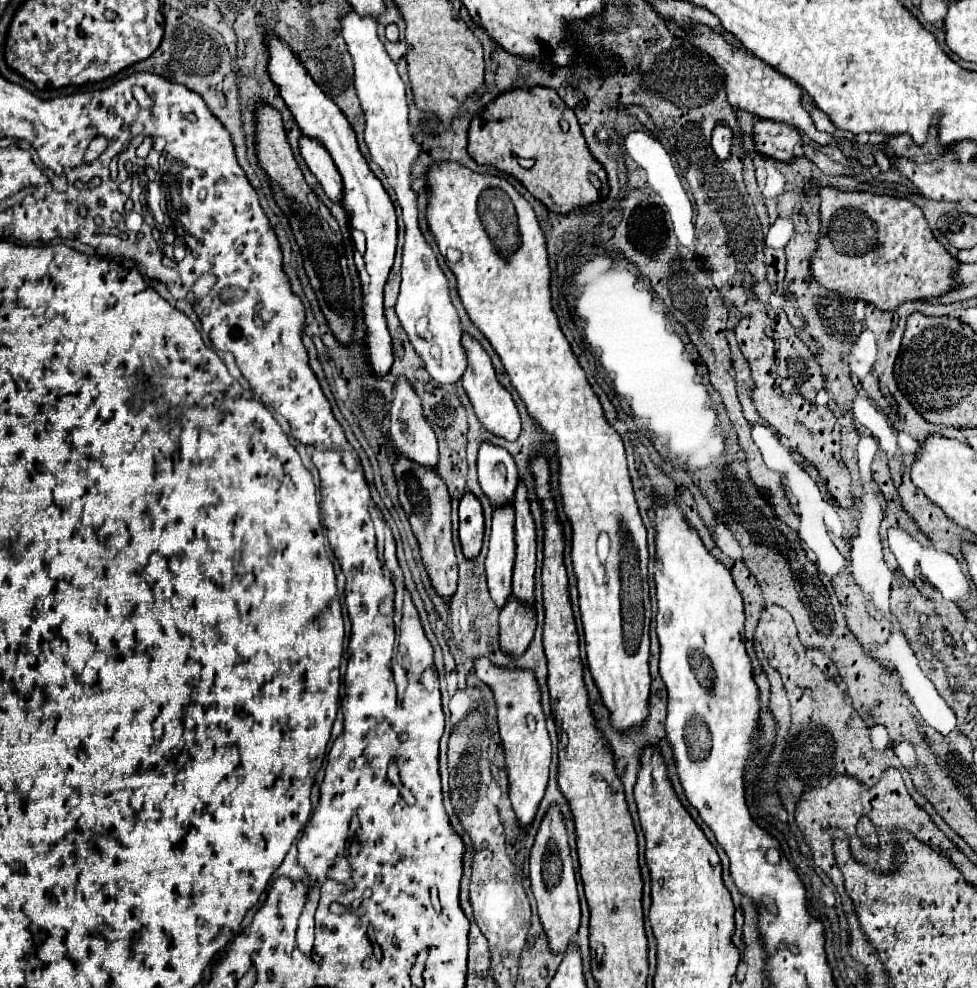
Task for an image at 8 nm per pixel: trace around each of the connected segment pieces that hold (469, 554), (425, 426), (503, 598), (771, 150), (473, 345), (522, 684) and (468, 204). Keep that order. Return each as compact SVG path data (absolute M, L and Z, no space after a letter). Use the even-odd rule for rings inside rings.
M467 492L459 504L459 538L465 558L475 558L483 542L483 508L481 502Z
M399 376L399 378L395 380L395 390L393 390L393 394L395 394L395 396L393 396L391 410L389 410L389 420L391 420L389 434L391 434L397 450L403 452L403 454L407 454L411 460L415 460L415 462L419 462L419 464L437 466L437 458L439 458L437 438L435 438L433 428L429 426L429 422L427 422L427 418L425 418L421 400L419 400L417 392L413 390L411 382L409 382L405 376Z
M501 504L493 510L493 526L489 538L489 552L485 558L485 572L493 602L503 608L511 594L511 574L515 562L515 532L513 506Z
M759 120L755 126L755 144L757 150L767 158L793 162L799 158L795 154L795 148L801 146L801 134L793 126Z
M463 332L463 336L461 336L461 344L463 344L465 356L467 356L467 368L465 368L463 376L461 376L461 382L463 382L463 388L465 388L467 396L473 402L473 408L475 408L475 414L477 414L479 422L483 424L485 430L489 430L495 436L501 436L505 440L517 440L517 436L521 432L519 412L515 408L515 402L513 402L511 394L497 382L489 354L467 332Z
M487 658L475 660L475 670L477 670L477 678L489 684L489 688L495 694L497 712L499 712L499 732L505 748L505 762L507 762L507 774L511 786L509 798L513 802L517 822L523 828L527 828L535 818L539 802L543 800L547 780L549 780L549 766L551 766L551 738L541 708L541 690L533 670L495 666Z
M443 162L439 166L431 166L427 184L427 222L431 232L435 234L439 250L445 252L449 248L455 248L461 252L459 262L449 264L451 272L457 278L459 298L471 322L483 332L493 350L499 354L511 386L523 400L529 416L555 444L555 460L559 462L559 494L563 502L563 512L567 514L573 532L571 562L577 576L589 670L601 692L603 704L611 712L613 724L619 730L627 730L629 726L647 718L651 676L647 664L647 630L643 632L641 644L635 652L627 650L623 638L619 580L619 550L623 544L621 528L629 532L629 538L637 548L641 578L645 582L645 604L649 604L647 530L635 502L623 440L603 416L601 402L589 386L583 368L579 366L567 338L561 332L561 326L551 326L553 304L547 242L529 202L519 196L507 180L491 174L471 172L457 162ZM487 188L501 188L511 200L502 194L501 190ZM495 250L503 258L509 258L511 254L513 256L509 260L503 260ZM603 534L607 538L605 548L599 546L599 538Z

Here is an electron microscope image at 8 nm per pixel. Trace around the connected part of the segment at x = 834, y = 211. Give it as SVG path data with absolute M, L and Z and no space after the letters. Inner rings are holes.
M823 188L819 198L823 238L819 242L819 250L811 258L811 272L821 286L835 290L843 298L875 304L885 312L897 310L903 302L939 298L961 286L957 278L959 260L935 240L923 212L913 202L869 192L839 192L837 188Z

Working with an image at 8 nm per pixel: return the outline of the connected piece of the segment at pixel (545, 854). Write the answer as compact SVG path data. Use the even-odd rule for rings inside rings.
M551 804L541 820L541 826L537 830L537 836L531 848L529 868L531 868L531 890L539 906L539 918L549 938L549 946L553 952L563 952L567 950L573 934L579 928L581 910L579 910L579 894L577 894L577 882L573 872L567 824L557 804Z

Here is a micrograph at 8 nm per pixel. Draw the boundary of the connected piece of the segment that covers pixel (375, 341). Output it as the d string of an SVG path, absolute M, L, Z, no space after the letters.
M275 38L269 40L269 76L279 86L279 92L283 96L285 104L289 106L291 114L295 116L301 132L307 134L311 140L321 142L325 146L325 150L329 152L329 156L333 158L335 166L343 178L343 186L345 186L343 208L349 216L351 228L361 230L365 234L365 240L367 240L365 252L363 254L355 252L355 264L357 264L357 272L361 276L363 296L365 296L365 302L363 302L363 314L365 314L365 322L367 322L365 344L367 344L369 362L371 362L375 374L383 376L389 372L389 368L393 364L391 336L389 336L385 316L383 316L383 286L385 286L387 274L393 266L393 256L395 256L395 246L397 246L395 208L391 204L389 194L381 186L379 178L369 170L367 160L359 152L355 130L351 128L351 124L347 122L343 112L337 108L337 104L331 98L327 98L319 90L319 86L311 80L307 70L303 70L301 62L297 62L297 58L291 54L291 50L287 50L287 46L283 46Z

